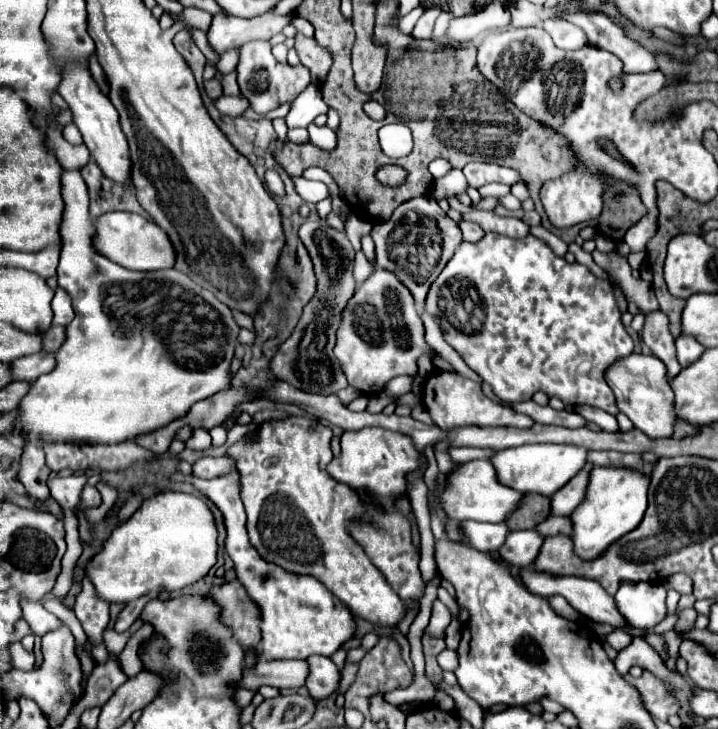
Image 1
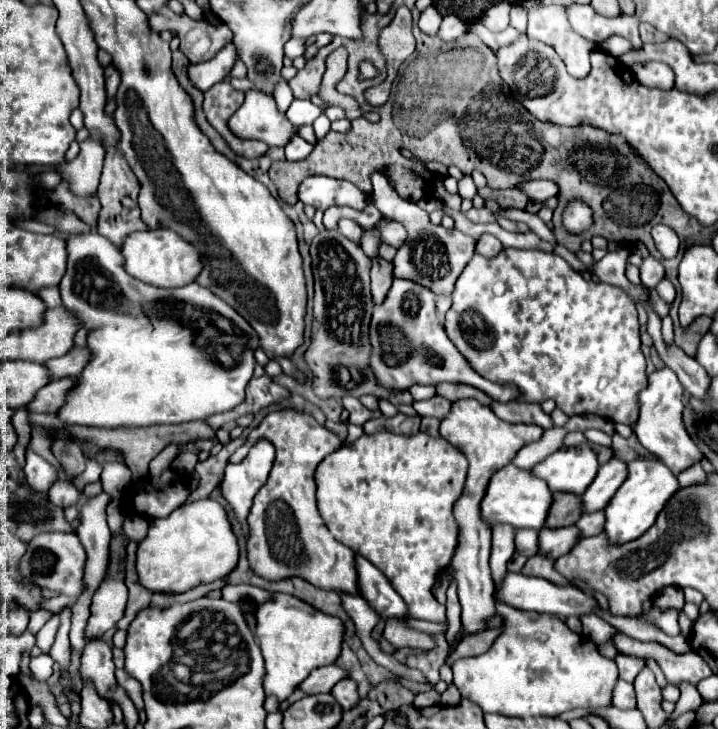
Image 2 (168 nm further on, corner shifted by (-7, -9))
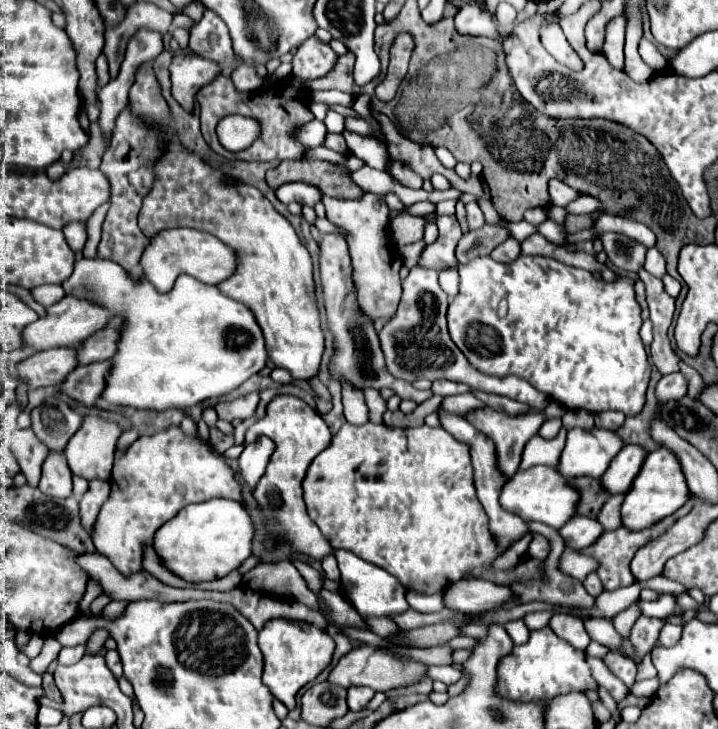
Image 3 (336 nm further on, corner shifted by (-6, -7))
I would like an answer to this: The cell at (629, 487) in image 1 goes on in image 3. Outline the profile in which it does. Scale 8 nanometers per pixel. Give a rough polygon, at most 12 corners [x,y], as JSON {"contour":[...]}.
{"contour":[[667,448],[647,454],[621,504],[621,522],[645,530],[687,502]]}

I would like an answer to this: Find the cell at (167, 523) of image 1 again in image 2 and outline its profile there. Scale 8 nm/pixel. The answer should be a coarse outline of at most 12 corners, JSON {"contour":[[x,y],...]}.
{"contour":[[216,500],[150,522],[140,584],[188,592],[230,574],[240,548]]}

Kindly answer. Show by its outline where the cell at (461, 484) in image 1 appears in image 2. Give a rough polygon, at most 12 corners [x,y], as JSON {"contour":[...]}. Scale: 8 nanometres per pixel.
{"contour":[[498,470],[482,500],[492,524],[540,530],[552,490],[530,470]]}

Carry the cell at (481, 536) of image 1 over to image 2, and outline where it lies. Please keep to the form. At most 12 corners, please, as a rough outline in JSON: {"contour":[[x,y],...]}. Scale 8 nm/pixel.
{"contour":[[536,530],[516,532],[516,550],[524,556],[538,552]]}

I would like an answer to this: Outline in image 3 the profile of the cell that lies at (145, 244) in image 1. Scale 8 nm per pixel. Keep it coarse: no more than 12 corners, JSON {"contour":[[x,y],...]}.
{"contour":[[161,230],[139,266],[159,292],[179,274],[215,286],[235,254],[207,232]]}

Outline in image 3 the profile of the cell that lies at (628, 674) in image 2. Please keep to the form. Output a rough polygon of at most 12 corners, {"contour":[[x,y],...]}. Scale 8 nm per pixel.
{"contour":[[619,652],[603,660],[627,686],[635,682],[637,666]]}

